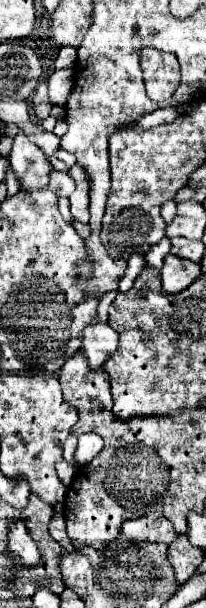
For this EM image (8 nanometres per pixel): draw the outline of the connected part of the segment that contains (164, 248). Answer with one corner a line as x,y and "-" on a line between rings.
164,237
158,245
150,247
150,251
146,253
146,265
152,269
162,269
162,261
166,253
170,253
170,241

